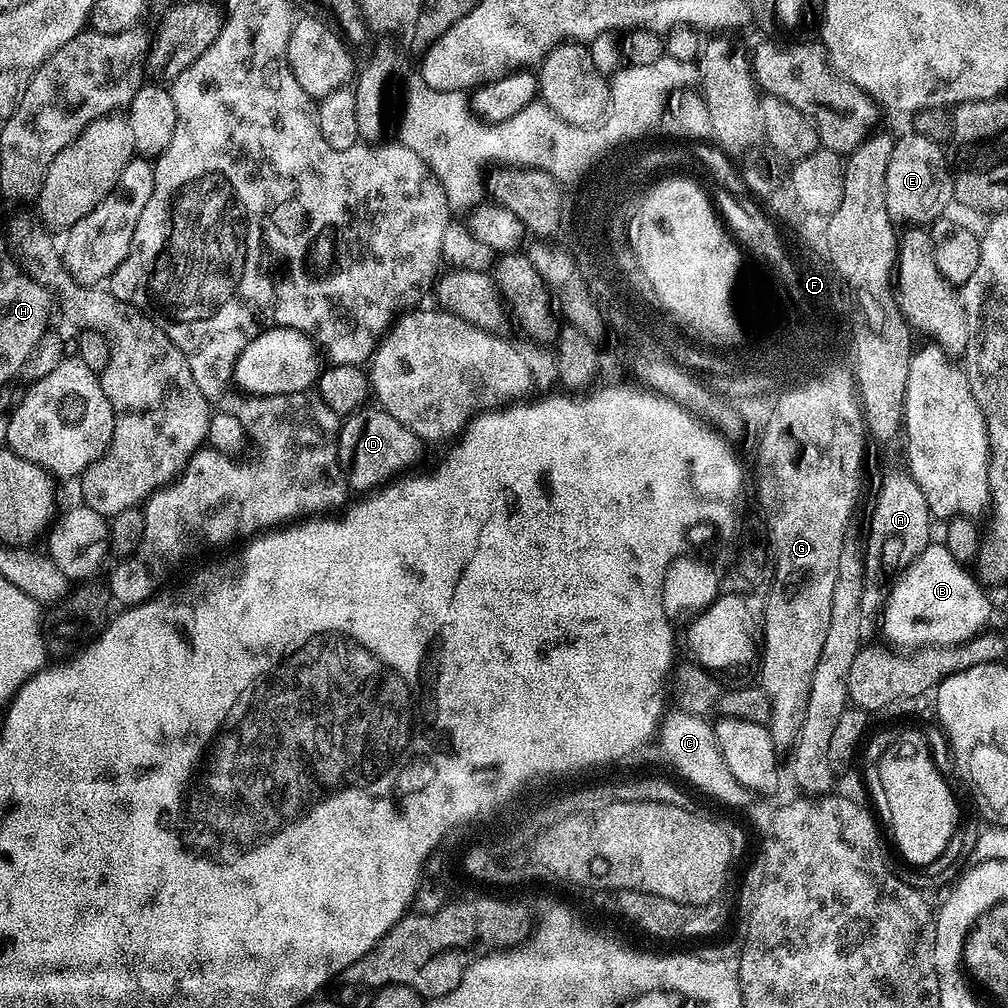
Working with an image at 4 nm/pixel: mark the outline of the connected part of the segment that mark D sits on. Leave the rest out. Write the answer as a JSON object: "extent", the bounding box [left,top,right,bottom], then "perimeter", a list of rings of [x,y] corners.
{"extent":[340,406,422,494],"perimeter":[[[365,406],[349,415],[340,426],[340,469],[348,477],[348,486],[353,493],[368,494],[389,483],[393,478],[407,473],[420,460],[422,441],[402,422],[398,422],[390,413],[379,406]]]}

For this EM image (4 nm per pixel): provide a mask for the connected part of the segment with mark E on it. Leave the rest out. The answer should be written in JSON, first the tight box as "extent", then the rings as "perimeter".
{"extent":[884,134,953,226],"perimeter":[[[909,134],[901,140],[899,137],[893,143],[884,174],[884,206],[893,221],[904,226],[931,225],[945,215],[944,207],[953,200],[952,174],[945,149],[925,136]]]}

